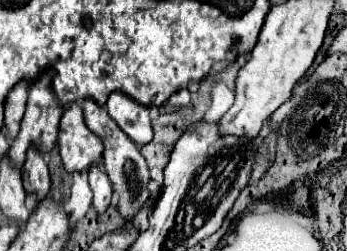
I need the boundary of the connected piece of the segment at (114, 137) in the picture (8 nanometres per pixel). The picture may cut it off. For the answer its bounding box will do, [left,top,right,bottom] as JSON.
[82,99,148,223]

